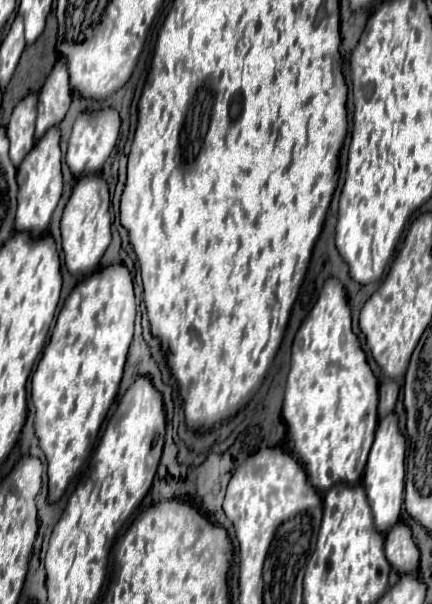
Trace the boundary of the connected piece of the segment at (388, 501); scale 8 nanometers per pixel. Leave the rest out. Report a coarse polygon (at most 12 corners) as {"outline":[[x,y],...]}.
{"outline":[[397,416],[381,418],[363,476],[375,526],[401,520],[405,450]]}

